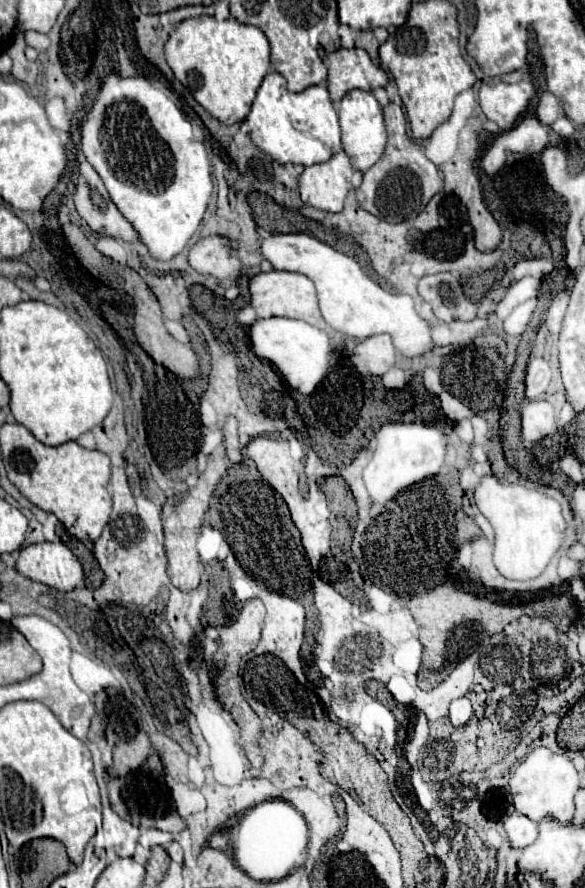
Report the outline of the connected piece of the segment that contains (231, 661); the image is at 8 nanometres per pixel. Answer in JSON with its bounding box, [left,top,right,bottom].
[219,600,265,676]

